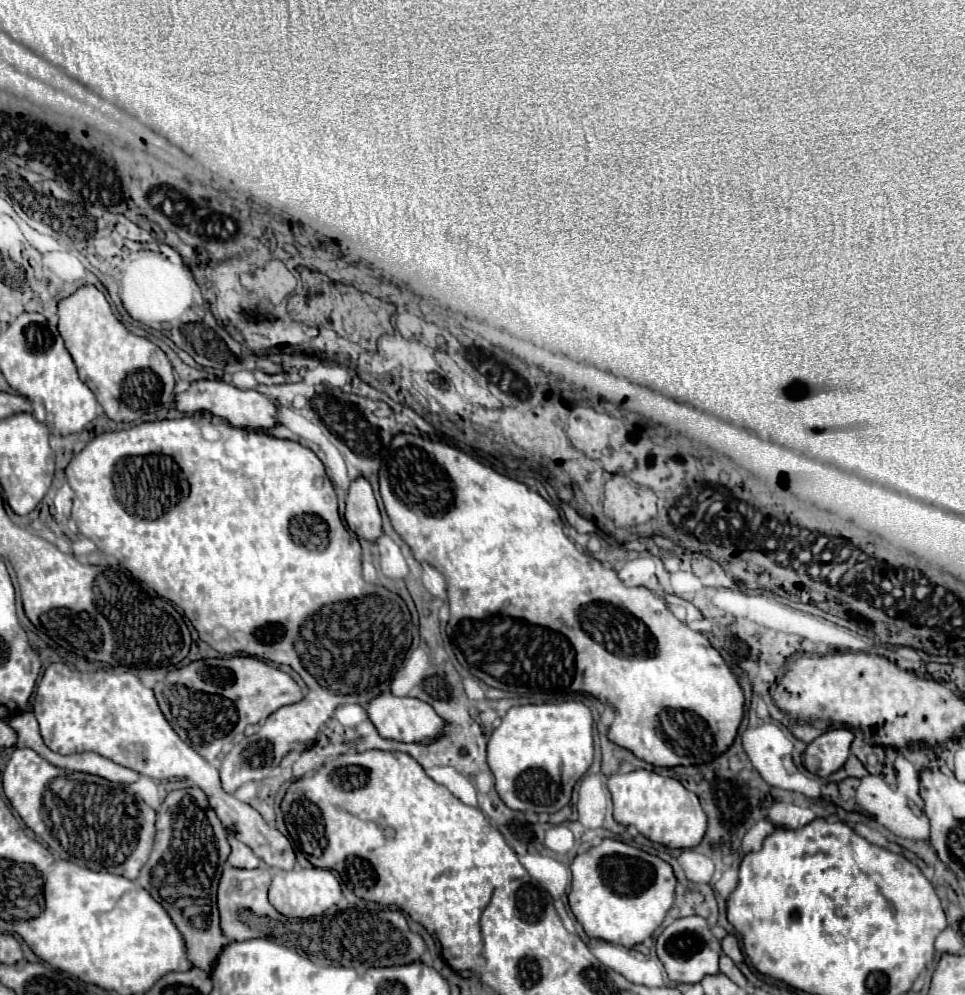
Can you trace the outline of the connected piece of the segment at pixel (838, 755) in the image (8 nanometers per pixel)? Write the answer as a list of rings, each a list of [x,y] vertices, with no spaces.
[[[846,727],[830,729],[824,735],[816,737],[804,751],[804,767],[820,777],[828,777],[830,773],[838,771],[848,755],[854,741],[854,733]]]

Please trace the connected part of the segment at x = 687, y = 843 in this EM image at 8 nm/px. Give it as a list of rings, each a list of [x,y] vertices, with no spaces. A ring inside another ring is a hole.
[[[638,769],[632,773],[614,773],[608,779],[608,789],[614,801],[614,819],[622,825],[634,825],[650,841],[662,843],[672,849],[696,847],[706,833],[706,813],[700,801],[680,781],[662,777],[654,771]]]

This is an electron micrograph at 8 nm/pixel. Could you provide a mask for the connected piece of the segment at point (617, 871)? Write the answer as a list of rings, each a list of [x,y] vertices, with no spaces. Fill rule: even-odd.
[[[604,839],[600,845],[574,857],[568,903],[588,937],[634,947],[660,927],[674,903],[674,887],[676,877],[666,861],[618,839]]]

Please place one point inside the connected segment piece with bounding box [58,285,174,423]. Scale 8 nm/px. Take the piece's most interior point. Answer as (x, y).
(130, 376)

